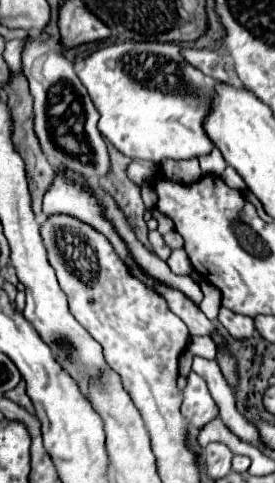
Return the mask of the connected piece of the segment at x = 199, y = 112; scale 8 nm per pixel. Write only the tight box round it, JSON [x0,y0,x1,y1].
[78,42,214,164]

